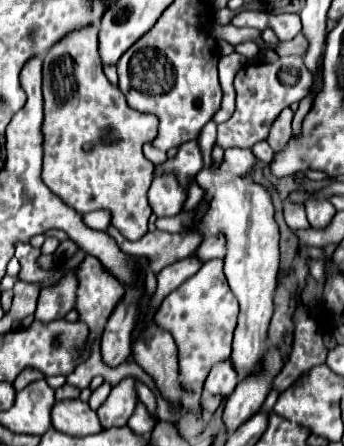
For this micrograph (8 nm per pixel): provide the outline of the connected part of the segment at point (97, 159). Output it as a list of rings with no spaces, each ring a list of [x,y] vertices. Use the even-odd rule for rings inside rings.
[[[85,25],[73,33],[67,33],[61,41],[57,41],[49,55],[45,55],[43,65],[43,99],[45,99],[45,117],[43,117],[43,183],[69,207],[77,213],[89,213],[97,209],[107,209],[111,213],[111,227],[119,229],[119,233],[137,241],[147,233],[147,221],[151,217],[151,209],[147,203],[147,191],[153,179],[155,165],[143,155],[143,145],[157,135],[157,117],[149,113],[139,113],[131,109],[125,101],[125,95],[113,87],[99,61],[97,53],[97,25]],[[111,127],[115,131],[115,143],[99,143],[101,131]],[[85,143],[93,143],[95,149],[83,151]]]

